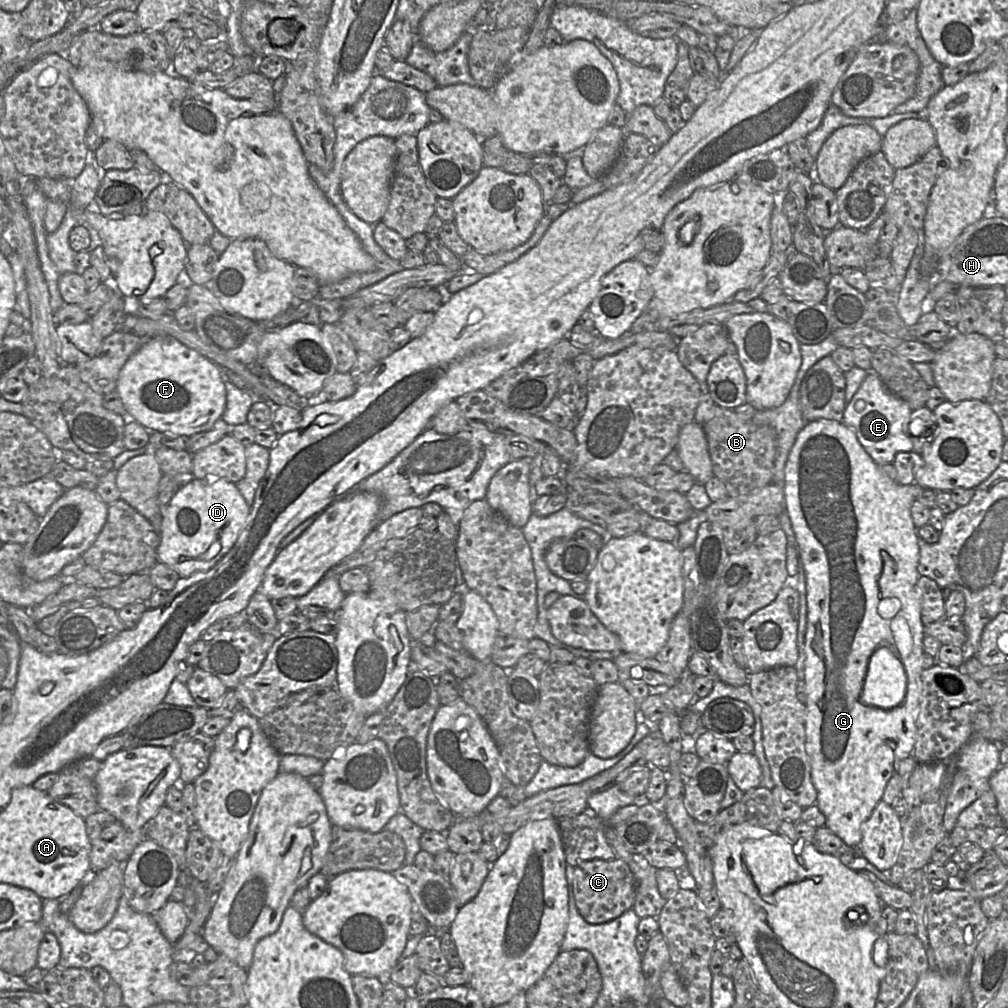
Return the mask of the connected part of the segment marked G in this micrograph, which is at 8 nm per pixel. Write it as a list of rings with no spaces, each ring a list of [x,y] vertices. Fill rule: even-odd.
[[[818,419],[808,422],[798,433],[790,450],[786,464],[783,481],[785,496],[785,511],[787,511],[796,537],[799,558],[806,577],[807,598],[807,626],[805,632],[805,666],[804,679],[806,690],[805,703],[805,749],[811,765],[811,779],[817,791],[816,805],[824,814],[826,823],[834,834],[848,846],[857,847],[862,838],[862,826],[871,816],[880,800],[885,787],[896,772],[897,763],[912,756],[916,742],[916,720],[920,707],[922,694],[923,671],[923,639],[924,624],[921,619],[921,591],[917,585],[920,577],[918,564],[920,550],[918,543],[918,528],[911,515],[911,507],[923,490],[917,483],[903,485],[892,480],[881,467],[873,460],[869,453],[859,442],[855,431],[842,421]],[[881,646],[888,647],[892,653],[904,662],[907,684],[906,695],[902,703],[891,709],[881,709],[866,705],[861,700],[861,692],[868,669],[869,659],[875,650]]]

